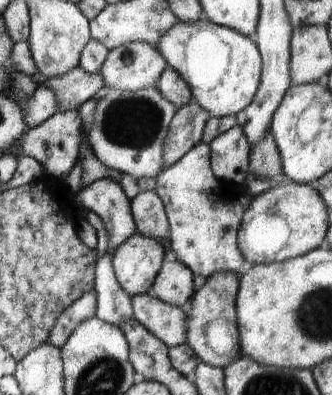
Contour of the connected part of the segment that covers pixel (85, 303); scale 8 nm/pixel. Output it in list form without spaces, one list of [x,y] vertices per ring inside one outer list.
[[[92,291],[83,294],[82,298],[75,300],[60,313],[54,328],[49,332],[46,342],[61,349],[73,330],[81,322],[93,316],[96,316],[96,294]]]

